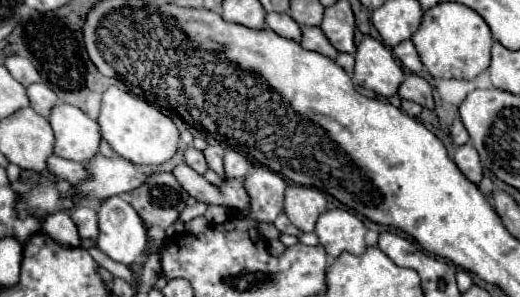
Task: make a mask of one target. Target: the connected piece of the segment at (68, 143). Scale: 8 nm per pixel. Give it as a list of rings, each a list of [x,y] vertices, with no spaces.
[[[56,105],[50,115],[50,125],[56,135],[54,153],[58,157],[86,163],[98,155],[102,141],[100,125],[74,105]]]

